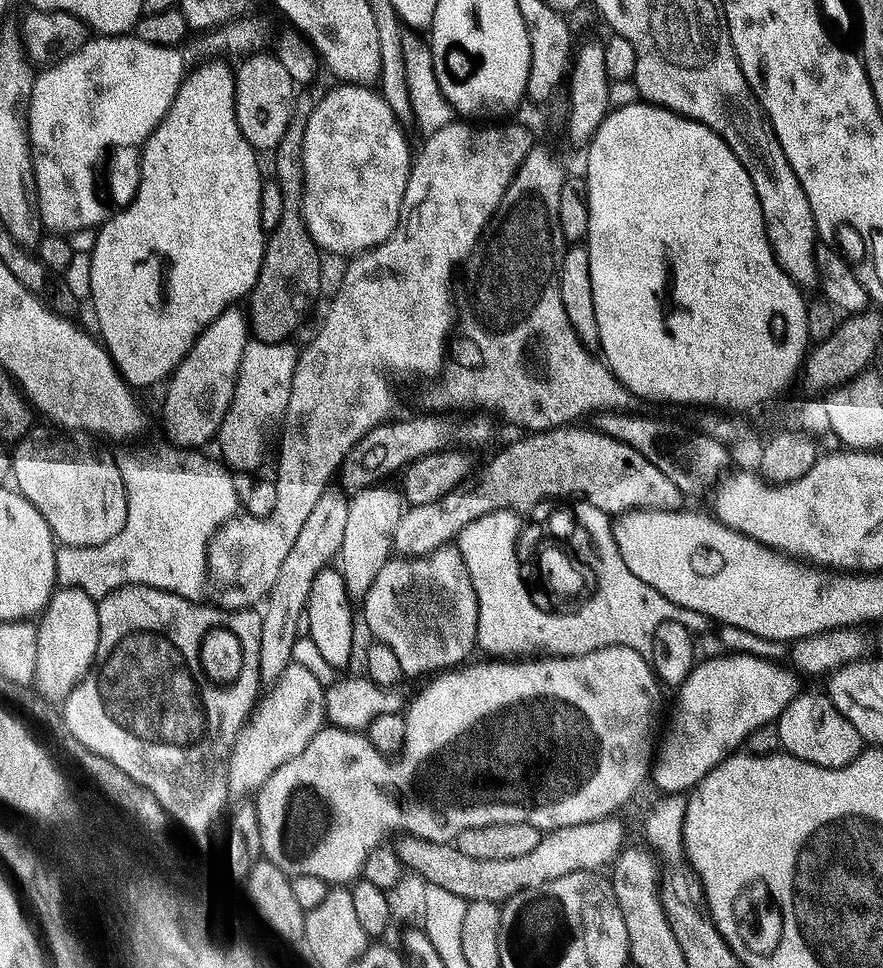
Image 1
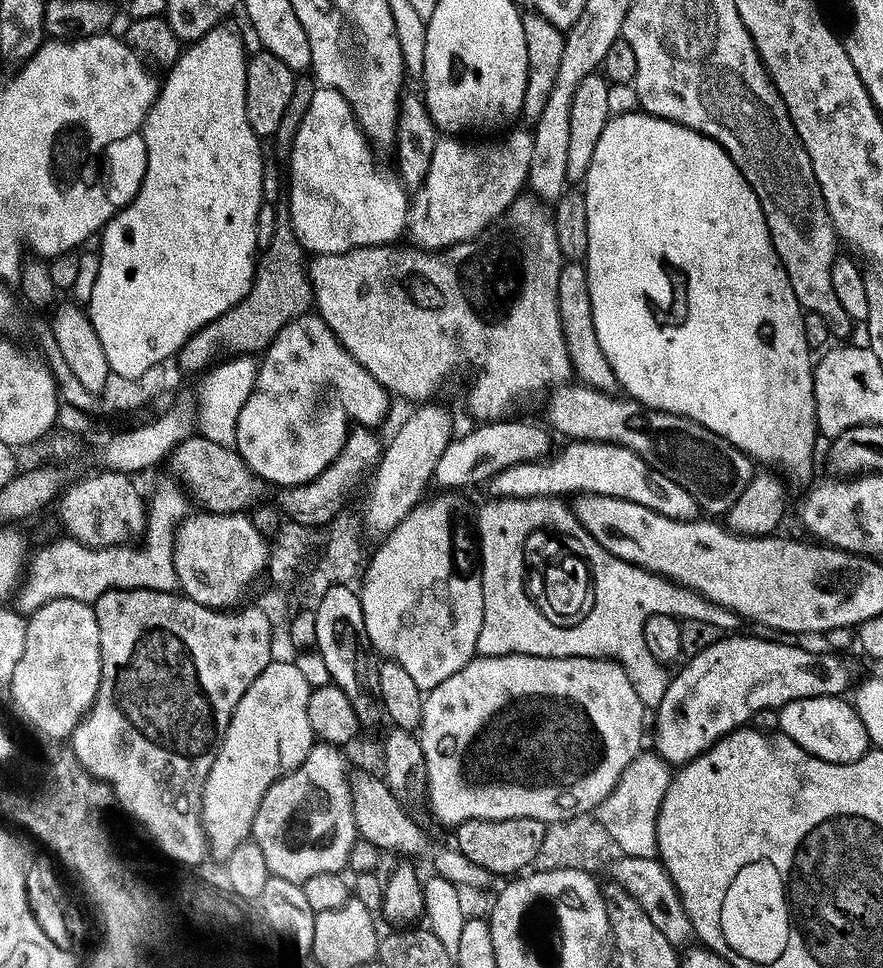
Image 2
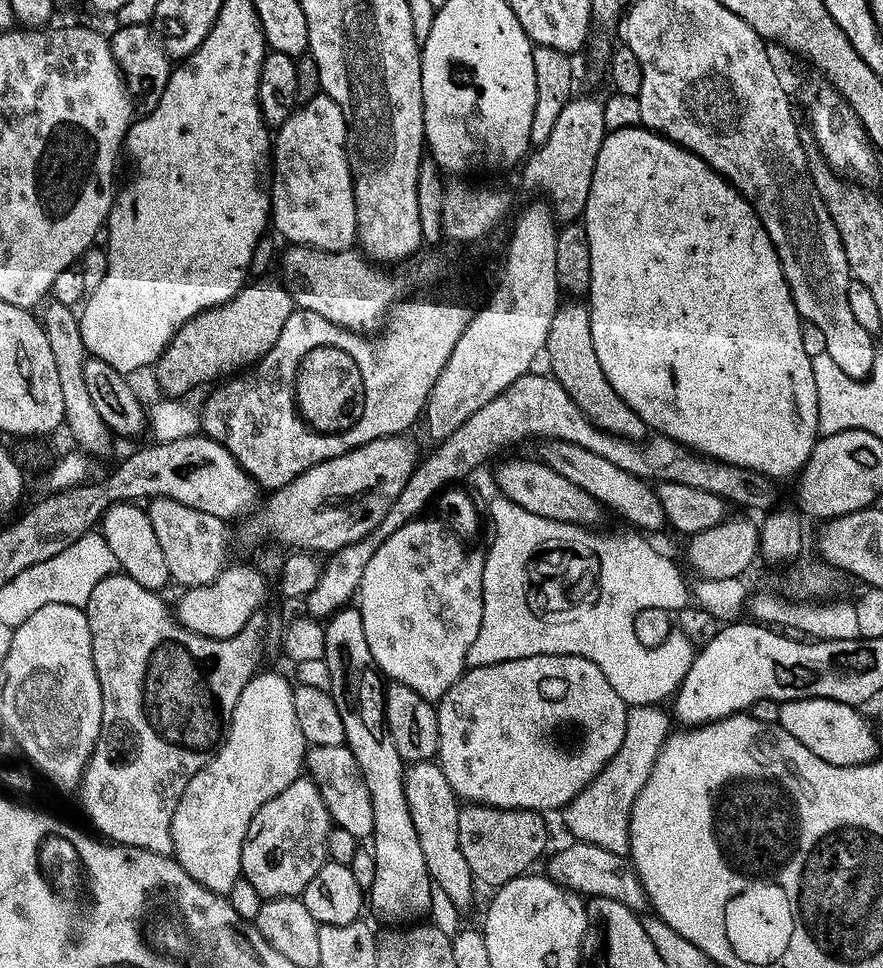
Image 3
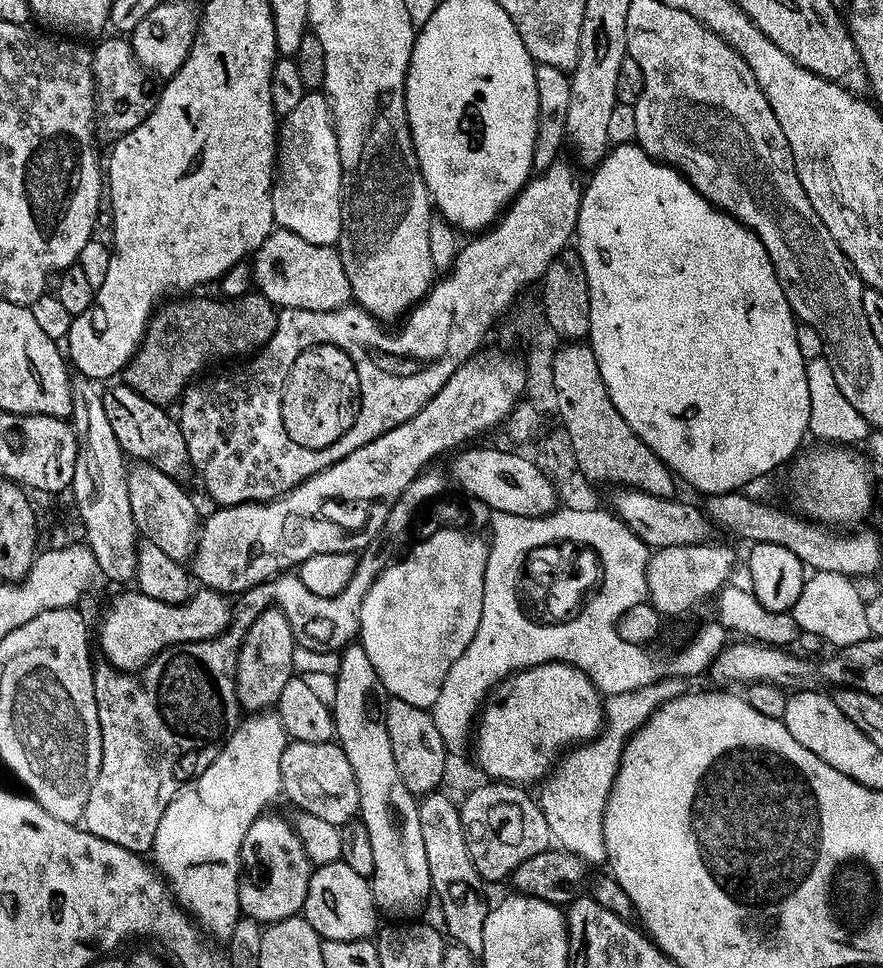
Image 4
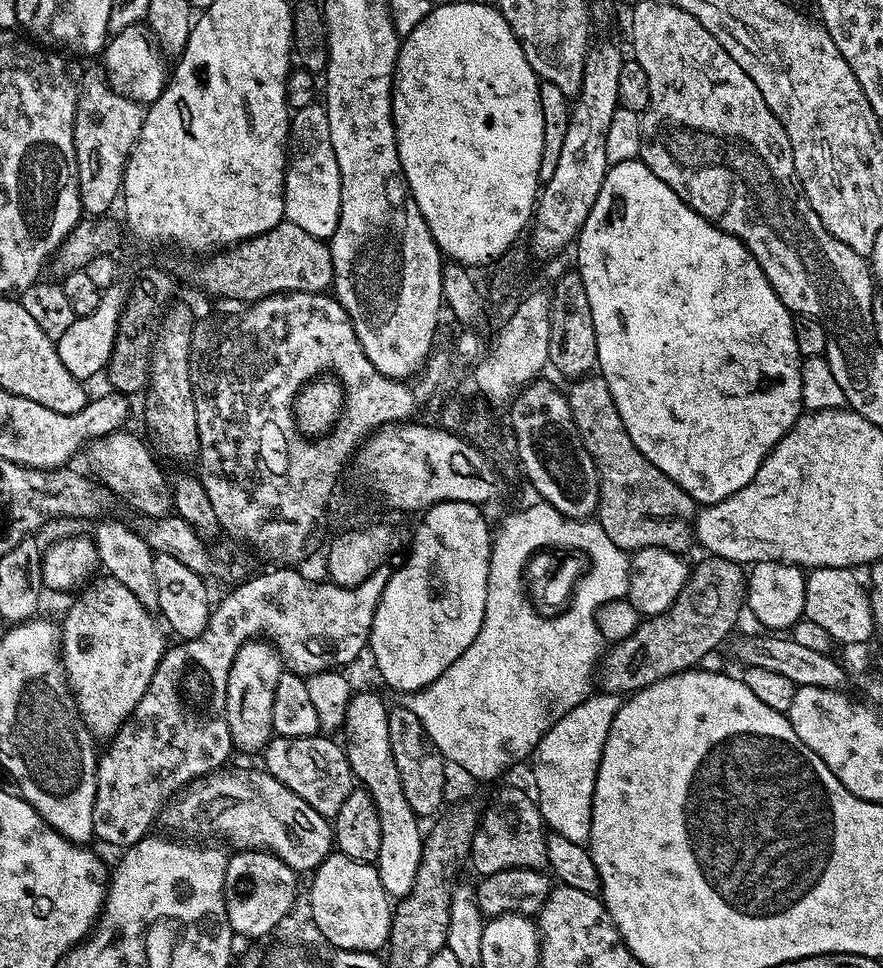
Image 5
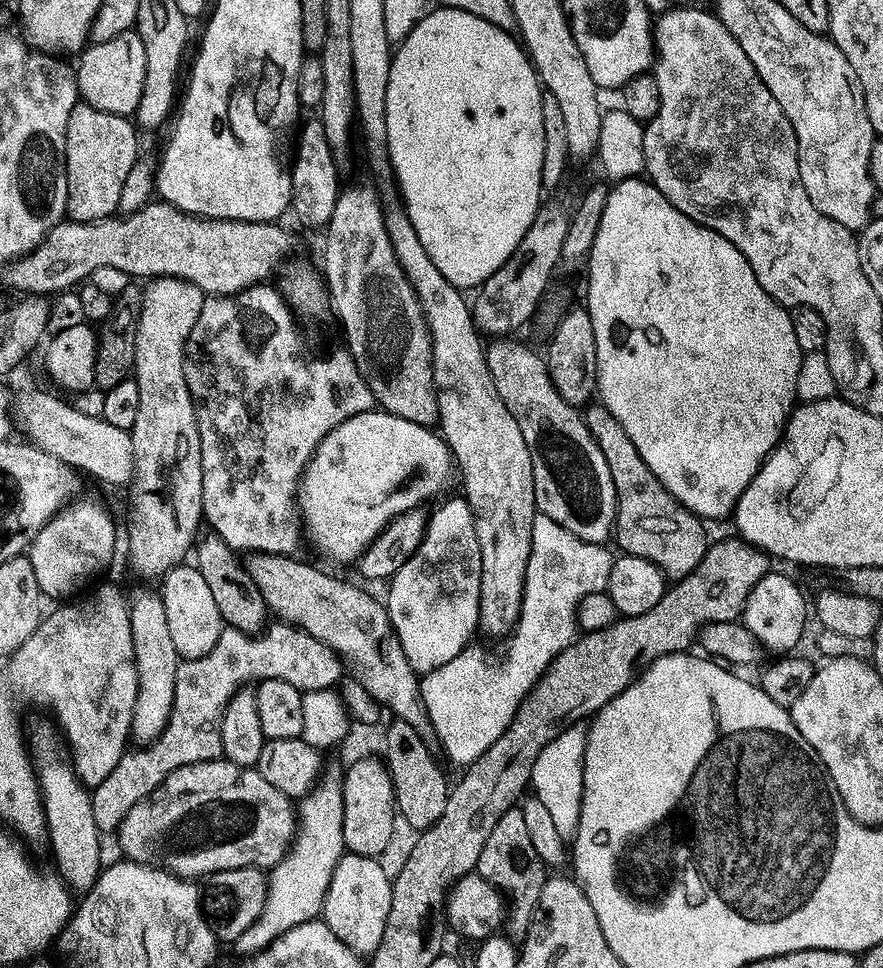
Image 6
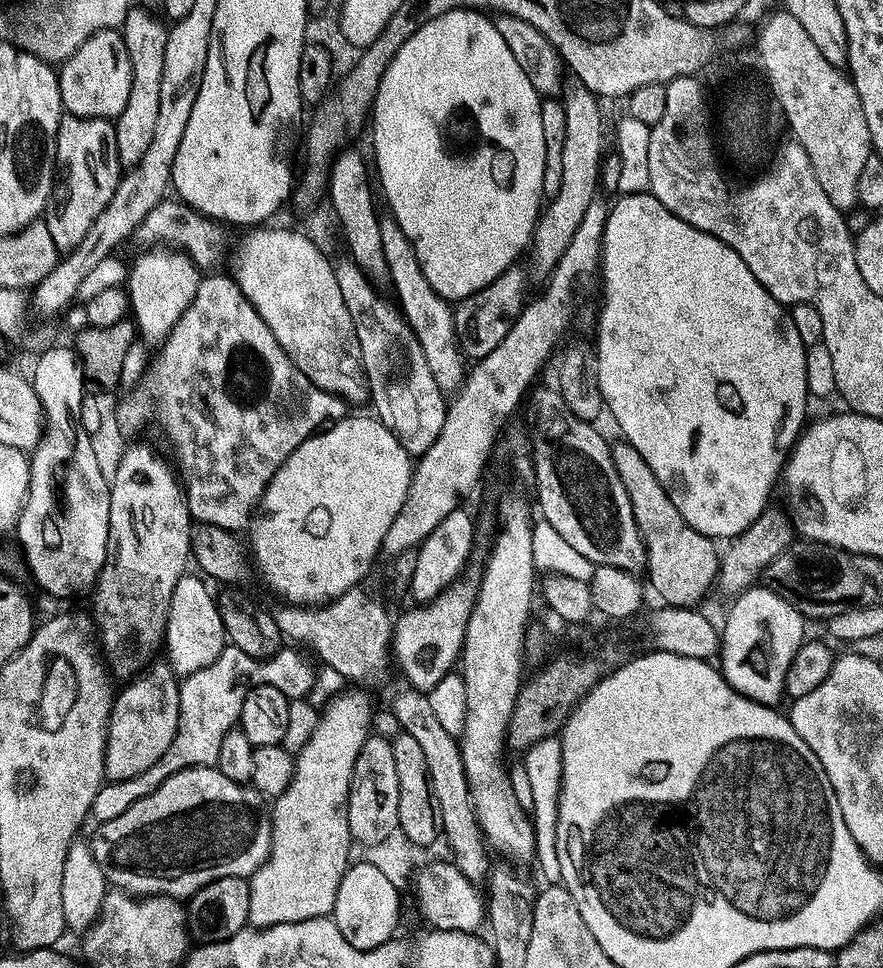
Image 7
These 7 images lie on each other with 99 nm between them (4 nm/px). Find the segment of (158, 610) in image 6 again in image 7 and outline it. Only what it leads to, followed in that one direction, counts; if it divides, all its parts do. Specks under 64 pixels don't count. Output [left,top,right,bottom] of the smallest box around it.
[104,662,180,781]

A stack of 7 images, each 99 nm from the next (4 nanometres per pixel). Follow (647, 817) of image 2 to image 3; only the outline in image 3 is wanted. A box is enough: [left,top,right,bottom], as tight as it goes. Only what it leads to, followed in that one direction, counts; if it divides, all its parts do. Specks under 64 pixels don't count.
[562,705,672,857]

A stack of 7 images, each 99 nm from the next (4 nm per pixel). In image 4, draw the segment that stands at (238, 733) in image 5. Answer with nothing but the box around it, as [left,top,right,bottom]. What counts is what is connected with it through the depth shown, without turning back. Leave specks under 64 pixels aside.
[236,606,295,714]

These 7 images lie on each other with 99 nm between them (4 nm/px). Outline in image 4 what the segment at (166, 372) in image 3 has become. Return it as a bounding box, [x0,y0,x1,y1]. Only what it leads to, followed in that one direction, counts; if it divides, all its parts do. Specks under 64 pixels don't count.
[123,290,278,406]

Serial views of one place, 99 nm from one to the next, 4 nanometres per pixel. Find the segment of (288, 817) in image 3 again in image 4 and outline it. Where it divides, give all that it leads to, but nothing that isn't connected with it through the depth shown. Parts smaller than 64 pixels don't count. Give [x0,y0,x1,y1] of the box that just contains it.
[238,814,314,926]

